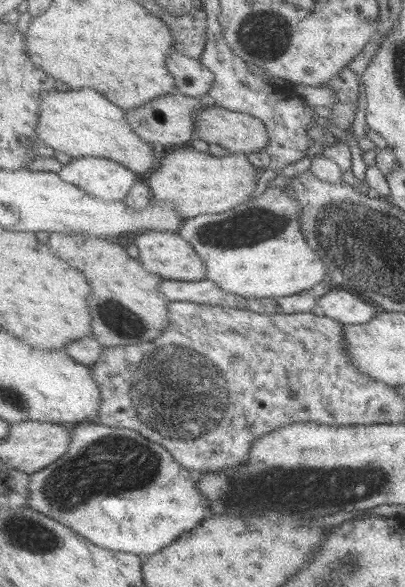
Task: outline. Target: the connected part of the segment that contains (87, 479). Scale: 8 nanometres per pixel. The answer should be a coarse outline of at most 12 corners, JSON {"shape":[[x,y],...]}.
{"shape":[[71,425],[29,507],[150,557],[208,513],[141,432]]}

